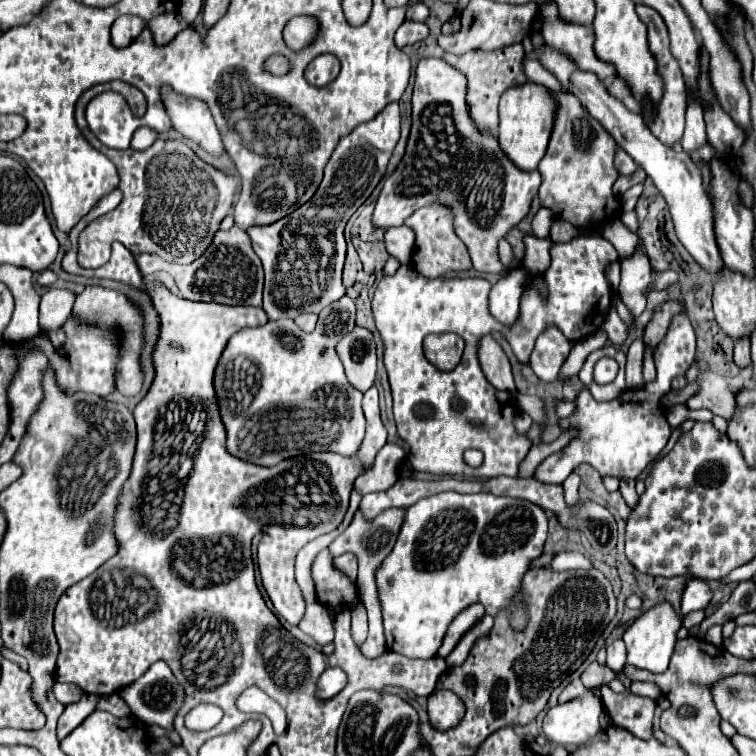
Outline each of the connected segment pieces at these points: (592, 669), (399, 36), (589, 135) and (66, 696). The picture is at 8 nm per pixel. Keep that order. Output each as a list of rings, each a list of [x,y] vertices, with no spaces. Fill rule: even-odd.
[[[592,662],[592,664],[582,672],[580,678],[582,678],[582,684],[584,684],[586,688],[592,688],[592,686],[598,686],[598,684],[608,684],[610,680],[616,678],[616,674],[614,674],[610,668],[600,666],[598,662]]]
[[[404,20],[404,24],[398,28],[398,32],[396,32],[396,46],[406,46],[406,42],[408,44],[414,44],[414,42],[418,42],[418,38],[424,38],[426,34],[428,34],[428,28],[426,28],[426,24],[422,24],[422,22],[414,22],[414,20]]]
[[[554,92],[558,100],[558,114],[550,138],[550,146],[546,150],[546,156],[542,158],[538,170],[542,174],[542,186],[538,192],[540,204],[550,208],[556,216],[568,220],[574,224],[574,214],[584,214],[582,222],[604,218],[608,214],[616,214],[616,198],[612,192],[612,186],[618,178],[618,172],[614,170],[614,152],[616,152],[616,140],[584,112],[584,106],[576,100],[576,96],[568,92]],[[574,120],[576,122],[576,138],[574,138]]]
[[[56,684],[54,686],[54,696],[60,702],[78,702],[82,694],[84,692],[80,688],[76,688],[76,684]]]

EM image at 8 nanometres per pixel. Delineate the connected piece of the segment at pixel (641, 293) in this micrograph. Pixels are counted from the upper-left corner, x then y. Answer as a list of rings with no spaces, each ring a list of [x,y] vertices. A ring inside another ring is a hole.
[[[636,250],[630,260],[622,260],[622,280],[620,280],[620,296],[624,298],[624,304],[630,308],[630,312],[638,318],[648,302],[648,290],[652,284],[652,268],[648,258]]]

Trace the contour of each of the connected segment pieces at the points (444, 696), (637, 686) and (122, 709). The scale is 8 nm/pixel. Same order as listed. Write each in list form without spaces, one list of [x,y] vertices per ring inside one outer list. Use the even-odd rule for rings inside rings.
[[[436,690],[428,696],[430,724],[438,730],[450,730],[464,718],[464,704],[454,692]]]
[[[632,682],[630,690],[634,694],[640,694],[640,696],[652,698],[652,700],[660,698],[660,688],[656,684],[652,684],[652,682]]]
[[[110,694],[110,696],[102,696],[98,700],[98,710],[108,710],[112,712],[116,718],[124,718],[124,716],[130,716],[130,708],[128,704],[124,704],[124,700],[118,696],[118,694]]]

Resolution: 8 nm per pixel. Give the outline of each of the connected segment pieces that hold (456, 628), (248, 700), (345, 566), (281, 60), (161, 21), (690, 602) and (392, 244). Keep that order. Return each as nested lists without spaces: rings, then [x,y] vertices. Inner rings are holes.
[[[472,604],[472,606],[468,606],[464,612],[460,612],[460,616],[456,616],[456,620],[452,620],[452,624],[448,626],[448,632],[446,632],[446,636],[444,636],[444,642],[442,642],[440,650],[438,650],[438,654],[440,654],[442,658],[446,658],[446,656],[452,652],[452,648],[456,646],[456,642],[460,640],[460,636],[462,636],[472,624],[476,624],[482,616],[484,616],[484,608],[482,608],[480,604]]]
[[[252,686],[246,688],[238,700],[236,706],[240,712],[262,712],[270,718],[276,734],[281,734],[286,730],[286,712],[276,704],[268,694],[264,694],[260,688]]]
[[[338,556],[334,562],[336,562],[336,566],[338,566],[340,570],[344,570],[352,580],[355,581],[357,579],[358,561],[356,556]]]
[[[272,56],[268,58],[266,62],[266,68],[272,72],[272,74],[286,74],[288,72],[288,60],[284,56]]]
[[[164,14],[164,16],[156,18],[156,20],[152,20],[150,28],[154,32],[156,44],[160,44],[160,42],[166,44],[168,40],[174,38],[176,32],[186,28],[186,22],[184,22],[184,18],[180,14]]]
[[[698,578],[690,580],[684,588],[684,594],[682,594],[680,612],[690,614],[690,612],[696,612],[696,610],[706,610],[710,600],[712,600],[710,586],[704,580],[698,580]]]
[[[396,226],[396,228],[390,228],[386,234],[384,234],[384,242],[386,242],[386,248],[392,256],[400,258],[402,264],[406,264],[410,260],[410,254],[412,254],[412,230],[408,226]]]

